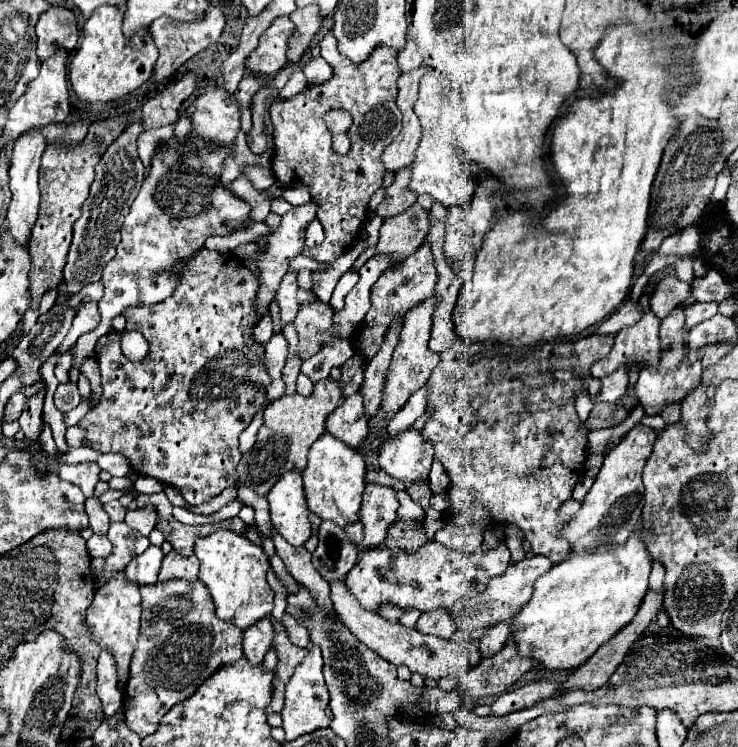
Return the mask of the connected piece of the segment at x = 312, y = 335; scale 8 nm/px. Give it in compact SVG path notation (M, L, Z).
M320 300L300 306L298 316L292 324L298 334L298 356L302 360L316 354L320 350L322 342L334 338L332 316L334 316L332 306L322 304Z

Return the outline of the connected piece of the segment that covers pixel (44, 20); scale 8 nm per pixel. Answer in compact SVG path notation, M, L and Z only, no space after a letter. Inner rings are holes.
M60 6L48 8L36 24L36 36L38 36L38 50L36 50L38 62L48 60L48 56L52 56L54 50L72 52L78 42L74 12Z

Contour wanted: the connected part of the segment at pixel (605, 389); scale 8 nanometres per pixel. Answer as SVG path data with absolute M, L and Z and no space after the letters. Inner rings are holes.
M620 368L614 374L602 378L602 392L594 398L594 402L616 402L620 396L626 394L626 388L628 388L628 374L624 368Z

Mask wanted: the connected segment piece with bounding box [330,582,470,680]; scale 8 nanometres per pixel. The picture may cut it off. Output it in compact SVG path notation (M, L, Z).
M332 582L330 588L332 588L330 598L334 602L334 608L336 608L340 620L352 630L352 634L356 634L356 638L360 638L360 642L370 646L384 660L392 662L394 666L404 664L404 666L408 666L408 670L412 674L420 674L420 676L432 678L432 680L440 680L440 678L446 678L446 676L462 678L468 672L470 664L462 656L462 650L452 640L442 640L442 638L436 638L436 636L426 636L426 634L420 634L414 628L406 628L406 626L396 624L396 622L390 624L380 614L360 610L358 600L346 590L344 582Z

